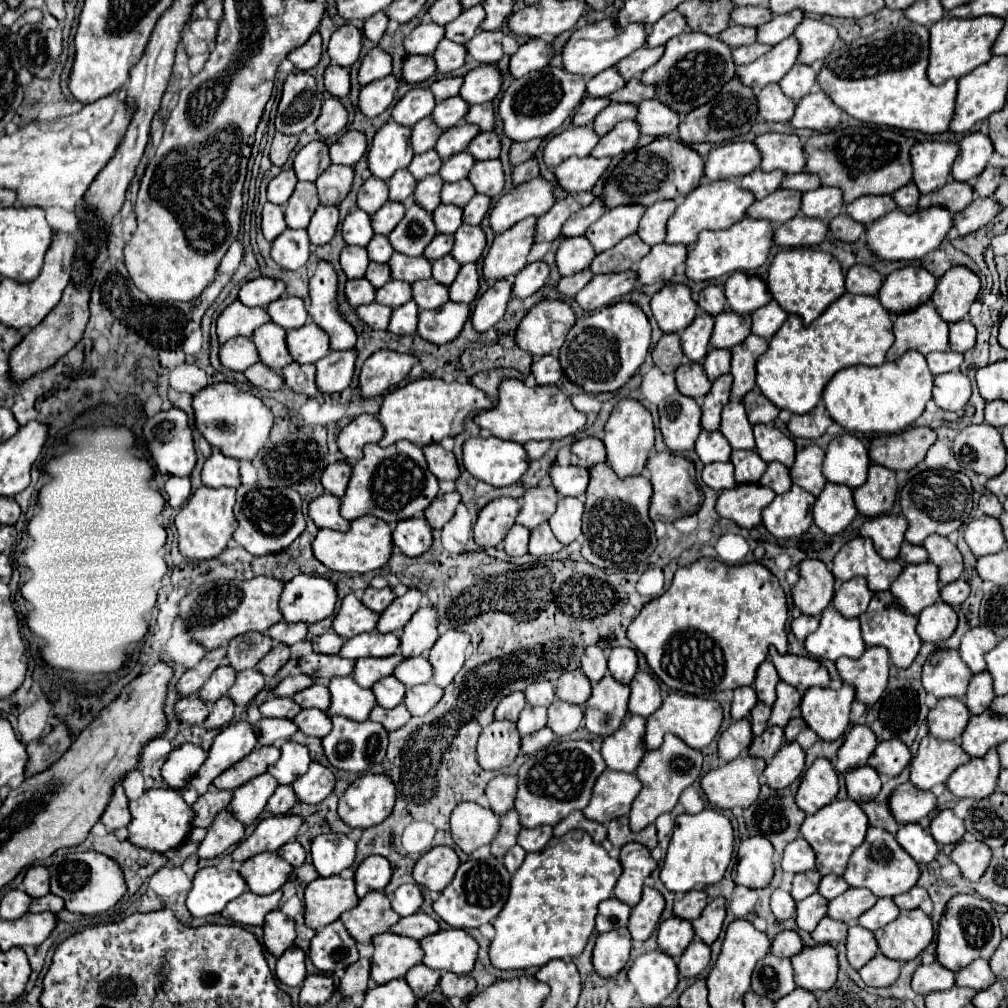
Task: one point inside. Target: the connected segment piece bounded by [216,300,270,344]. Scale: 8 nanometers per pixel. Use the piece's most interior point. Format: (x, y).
(237, 320)

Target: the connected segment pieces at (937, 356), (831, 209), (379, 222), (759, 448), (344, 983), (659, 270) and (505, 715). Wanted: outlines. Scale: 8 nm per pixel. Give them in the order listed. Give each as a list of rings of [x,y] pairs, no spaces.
[[[944,350],[944,352],[932,352],[926,356],[928,360],[928,368],[934,376],[944,374],[944,372],[952,372],[958,370],[960,364],[964,362],[964,356],[960,352],[952,352],[952,350]]]
[[[820,186],[802,196],[802,214],[804,216],[820,216],[820,220],[832,220],[846,212],[844,196],[840,188]]]
[[[386,202],[376,214],[372,214],[372,228],[376,234],[388,236],[396,224],[404,218],[404,204],[402,202]]]
[[[756,424],[754,426],[756,436],[756,452],[766,462],[782,462],[784,466],[794,464],[794,442],[786,434],[782,434],[772,424]]]
[[[366,958],[366,972],[364,972],[364,960],[358,960],[356,964],[348,966],[344,976],[340,978],[338,992],[342,996],[352,996],[356,992],[366,992],[370,986],[370,960]]]
[[[656,244],[652,246],[650,254],[636,264],[636,274],[644,284],[668,282],[674,276],[676,268],[684,264],[686,256],[688,248],[684,248],[684,244]]]
[[[512,692],[508,694],[496,708],[494,712],[494,718],[496,720],[510,720],[510,722],[516,722],[518,720],[518,714],[522,712],[522,708],[526,706],[526,700],[524,700],[524,694],[522,692]]]

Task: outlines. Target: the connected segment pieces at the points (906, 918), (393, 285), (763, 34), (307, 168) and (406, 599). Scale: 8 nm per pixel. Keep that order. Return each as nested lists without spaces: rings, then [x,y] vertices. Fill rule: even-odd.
[[[916,908],[900,912],[896,920],[874,932],[874,936],[886,958],[908,962],[932,942],[934,928],[930,918]]]
[[[390,280],[376,292],[376,302],[392,306],[392,308],[406,304],[408,300],[412,300],[412,286],[400,280]]]
[[[792,10],[788,14],[782,14],[782,16],[774,16],[768,24],[760,26],[758,28],[758,42],[762,44],[770,44],[770,46],[776,46],[778,42],[782,42],[784,38],[792,36],[796,26],[804,20],[804,12],[800,10]]]
[[[314,140],[296,154],[292,166],[294,166],[298,180],[314,182],[330,164],[332,162],[328,156],[328,144],[322,140]]]
[[[410,588],[404,596],[396,598],[386,608],[384,614],[380,614],[380,620],[378,620],[376,630],[382,632],[382,634],[402,630],[406,626],[406,622],[412,618],[412,614],[418,610],[420,600],[422,600],[422,592],[418,588]]]

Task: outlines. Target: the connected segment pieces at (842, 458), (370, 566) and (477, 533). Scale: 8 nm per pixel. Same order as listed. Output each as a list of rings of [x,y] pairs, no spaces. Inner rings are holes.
[[[840,434],[828,444],[822,472],[828,482],[858,488],[866,482],[868,466],[870,458],[864,444],[854,434]]]
[[[360,516],[360,520],[354,520],[350,524],[348,532],[320,530],[312,542],[312,550],[326,568],[336,572],[366,574],[380,570],[388,562],[392,552],[392,526],[384,524],[384,520],[378,520],[376,516]]]
[[[496,498],[488,502],[474,524],[474,542],[480,548],[490,548],[498,546],[506,532],[514,526],[514,518],[520,510],[518,500],[514,498]]]

